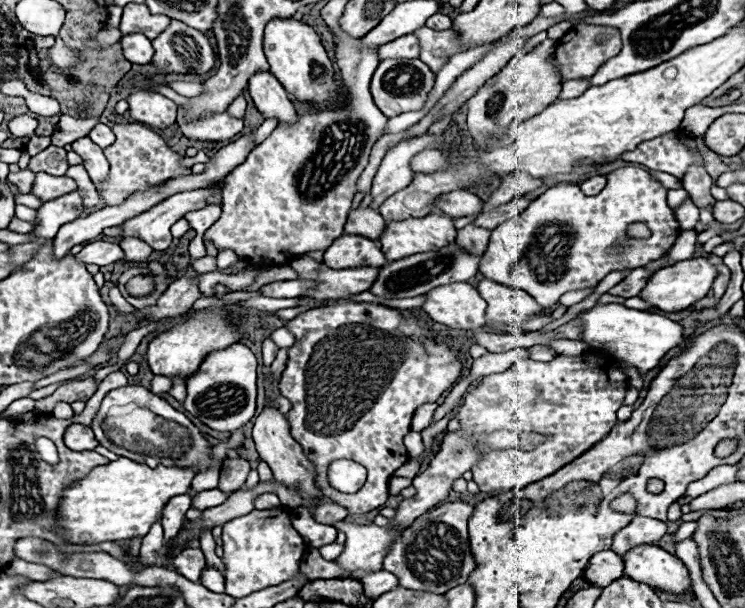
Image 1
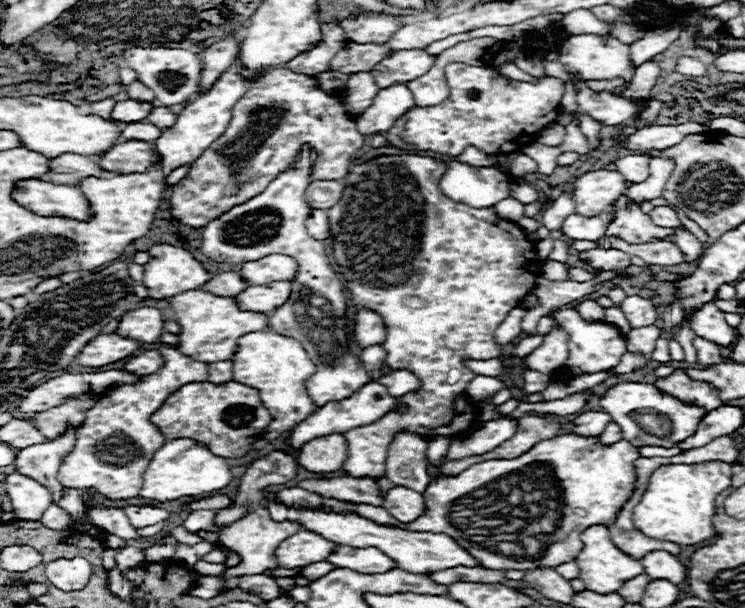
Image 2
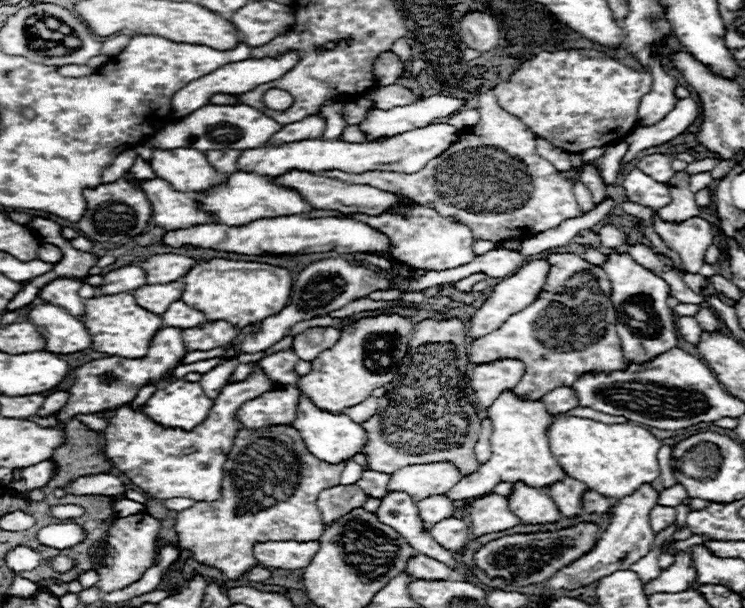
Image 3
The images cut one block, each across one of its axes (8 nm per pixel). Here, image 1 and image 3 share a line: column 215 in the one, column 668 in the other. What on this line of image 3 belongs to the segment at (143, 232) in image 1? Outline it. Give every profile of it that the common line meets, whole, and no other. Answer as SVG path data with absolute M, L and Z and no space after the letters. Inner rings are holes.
M634 168L628 172L622 180L622 186L626 190L626 196L630 202L636 202L640 206L648 208L662 208L670 202L670 190L666 184L658 184L650 176L646 176L642 170Z

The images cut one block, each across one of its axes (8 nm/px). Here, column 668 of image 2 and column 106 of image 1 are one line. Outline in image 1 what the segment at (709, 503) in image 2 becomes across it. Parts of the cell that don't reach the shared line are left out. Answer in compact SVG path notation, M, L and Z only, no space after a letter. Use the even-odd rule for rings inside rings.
M118 458L104 466L94 468L88 476L74 480L60 498L56 516L56 532L68 540L68 544L98 544L98 540L128 540L134 536L146 536L150 526L158 520L164 504L190 488L194 478L192 468L150 468L146 464L132 462L130 458Z

